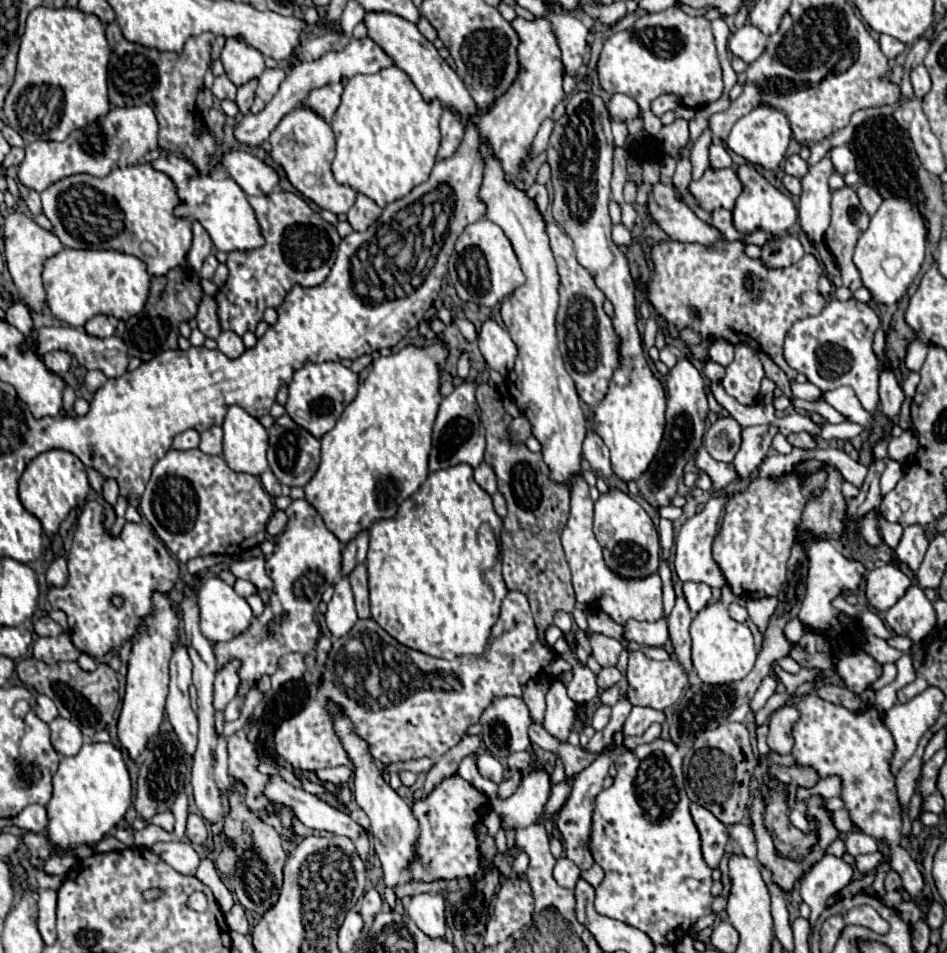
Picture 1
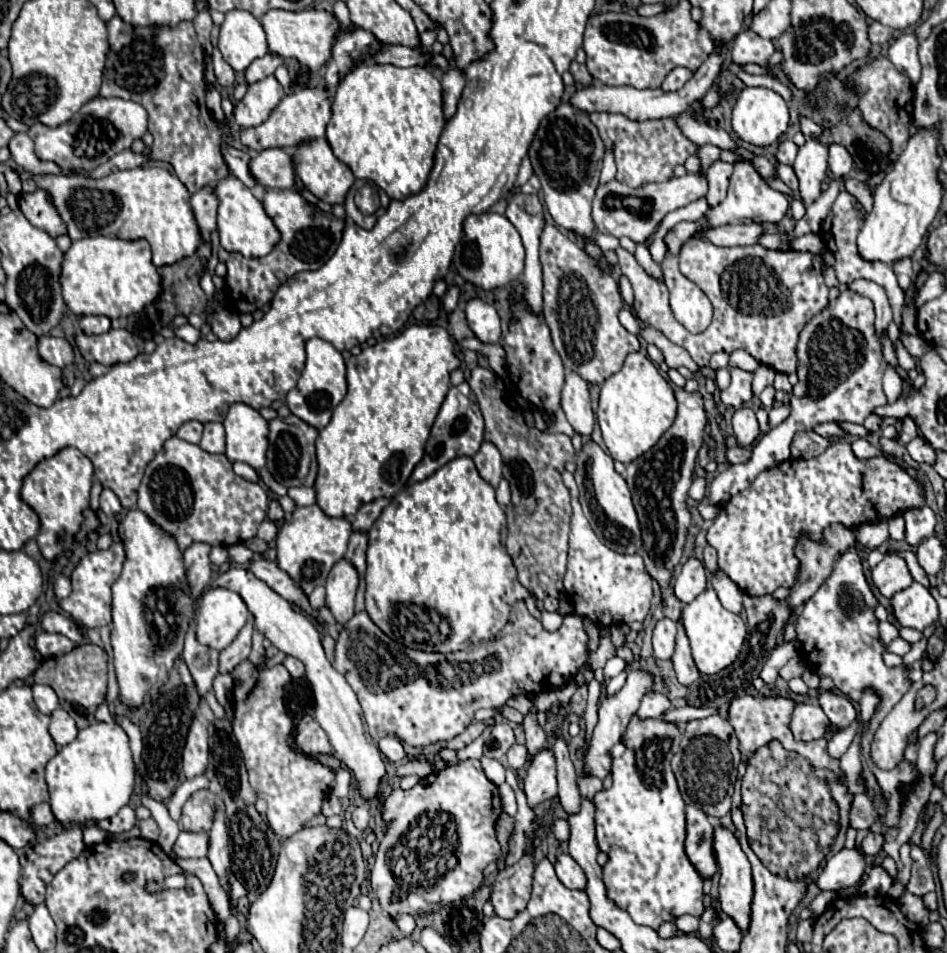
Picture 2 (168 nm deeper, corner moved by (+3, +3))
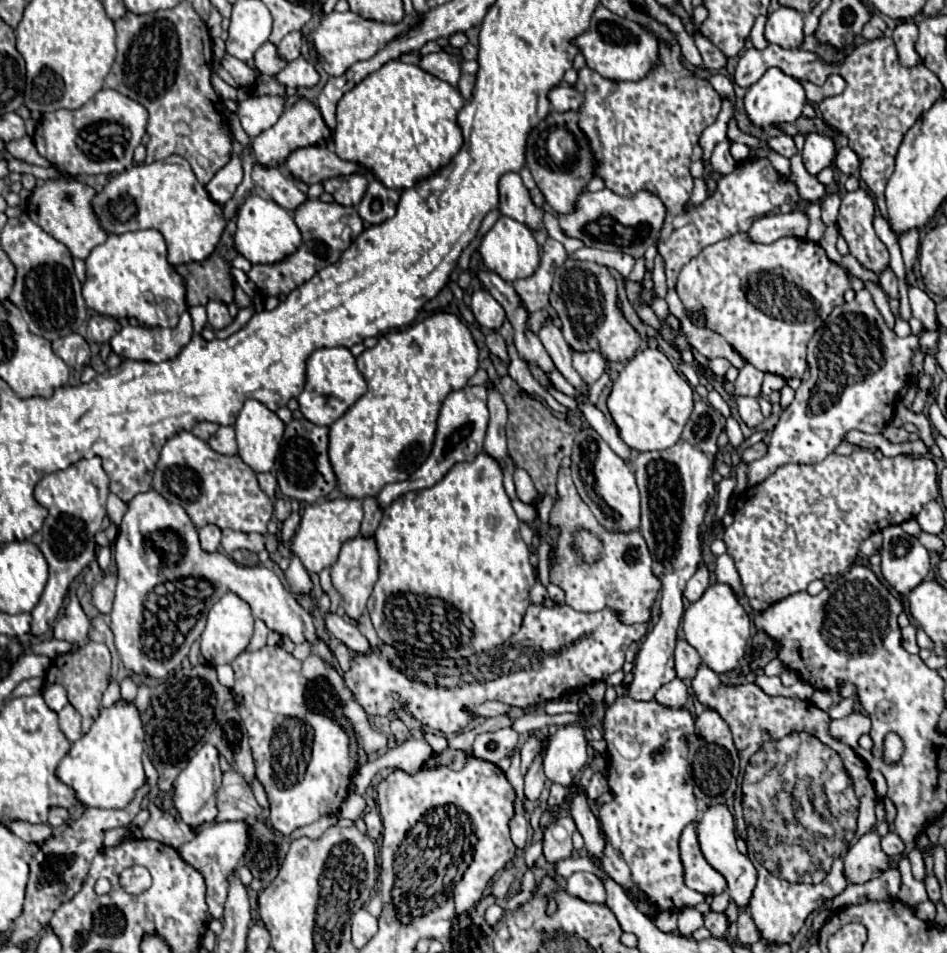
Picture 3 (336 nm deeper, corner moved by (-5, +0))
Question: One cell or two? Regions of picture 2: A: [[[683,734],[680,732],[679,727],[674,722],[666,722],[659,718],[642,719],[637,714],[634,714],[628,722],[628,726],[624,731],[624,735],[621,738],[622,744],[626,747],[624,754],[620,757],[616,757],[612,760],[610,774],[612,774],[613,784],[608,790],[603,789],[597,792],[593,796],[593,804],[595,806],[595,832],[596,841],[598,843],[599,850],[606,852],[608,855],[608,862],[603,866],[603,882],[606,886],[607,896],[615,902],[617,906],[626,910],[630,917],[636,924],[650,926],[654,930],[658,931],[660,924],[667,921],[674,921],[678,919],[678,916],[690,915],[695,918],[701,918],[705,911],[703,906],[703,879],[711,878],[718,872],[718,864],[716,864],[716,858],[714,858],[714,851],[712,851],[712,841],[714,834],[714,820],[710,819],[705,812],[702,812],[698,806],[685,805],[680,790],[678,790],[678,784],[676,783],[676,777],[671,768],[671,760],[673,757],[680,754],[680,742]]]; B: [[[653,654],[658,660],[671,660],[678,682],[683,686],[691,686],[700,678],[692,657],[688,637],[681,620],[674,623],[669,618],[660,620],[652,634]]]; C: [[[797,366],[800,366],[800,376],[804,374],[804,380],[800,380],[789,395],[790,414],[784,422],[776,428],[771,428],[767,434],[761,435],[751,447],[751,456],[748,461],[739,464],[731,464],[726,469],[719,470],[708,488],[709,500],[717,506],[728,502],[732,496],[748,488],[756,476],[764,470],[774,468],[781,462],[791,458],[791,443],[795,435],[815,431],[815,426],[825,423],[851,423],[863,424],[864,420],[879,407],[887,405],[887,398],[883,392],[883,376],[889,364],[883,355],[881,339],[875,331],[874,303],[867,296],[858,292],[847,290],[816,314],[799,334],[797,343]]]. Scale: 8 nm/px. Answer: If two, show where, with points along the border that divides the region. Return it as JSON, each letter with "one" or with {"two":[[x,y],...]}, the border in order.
{"A":{"two":[[686,806],[684,808],[685,838],[683,841],[685,856],[703,878]]},"B":{"two":[[677,623],[674,641],[671,659]]},"C":"one"}

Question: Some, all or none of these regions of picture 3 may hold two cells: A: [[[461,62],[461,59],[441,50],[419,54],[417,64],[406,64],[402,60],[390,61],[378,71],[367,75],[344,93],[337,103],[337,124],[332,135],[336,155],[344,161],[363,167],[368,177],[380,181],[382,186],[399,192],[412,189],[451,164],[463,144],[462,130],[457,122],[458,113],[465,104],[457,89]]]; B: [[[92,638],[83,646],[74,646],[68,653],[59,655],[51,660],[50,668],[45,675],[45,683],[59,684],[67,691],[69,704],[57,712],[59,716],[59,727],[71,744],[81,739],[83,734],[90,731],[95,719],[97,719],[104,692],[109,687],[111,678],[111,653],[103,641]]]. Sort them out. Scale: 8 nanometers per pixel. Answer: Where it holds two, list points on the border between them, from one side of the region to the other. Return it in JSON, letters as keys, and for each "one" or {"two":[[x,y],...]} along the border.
{"A":{"two":[[416,65],[436,76],[456,87]]},"B":{"two":[[69,703],[80,715],[80,730],[83,733]]}}

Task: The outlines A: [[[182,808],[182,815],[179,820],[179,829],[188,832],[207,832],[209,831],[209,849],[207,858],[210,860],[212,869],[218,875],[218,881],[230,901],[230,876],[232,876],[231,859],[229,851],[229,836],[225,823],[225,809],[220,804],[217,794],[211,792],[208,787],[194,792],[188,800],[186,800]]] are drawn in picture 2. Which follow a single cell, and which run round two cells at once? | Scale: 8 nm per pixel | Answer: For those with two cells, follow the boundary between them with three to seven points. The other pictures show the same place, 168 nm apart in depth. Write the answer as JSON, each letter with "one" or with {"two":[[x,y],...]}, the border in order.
{"A":{"two":[[220,804],[214,810],[214,817],[209,831]]}}

